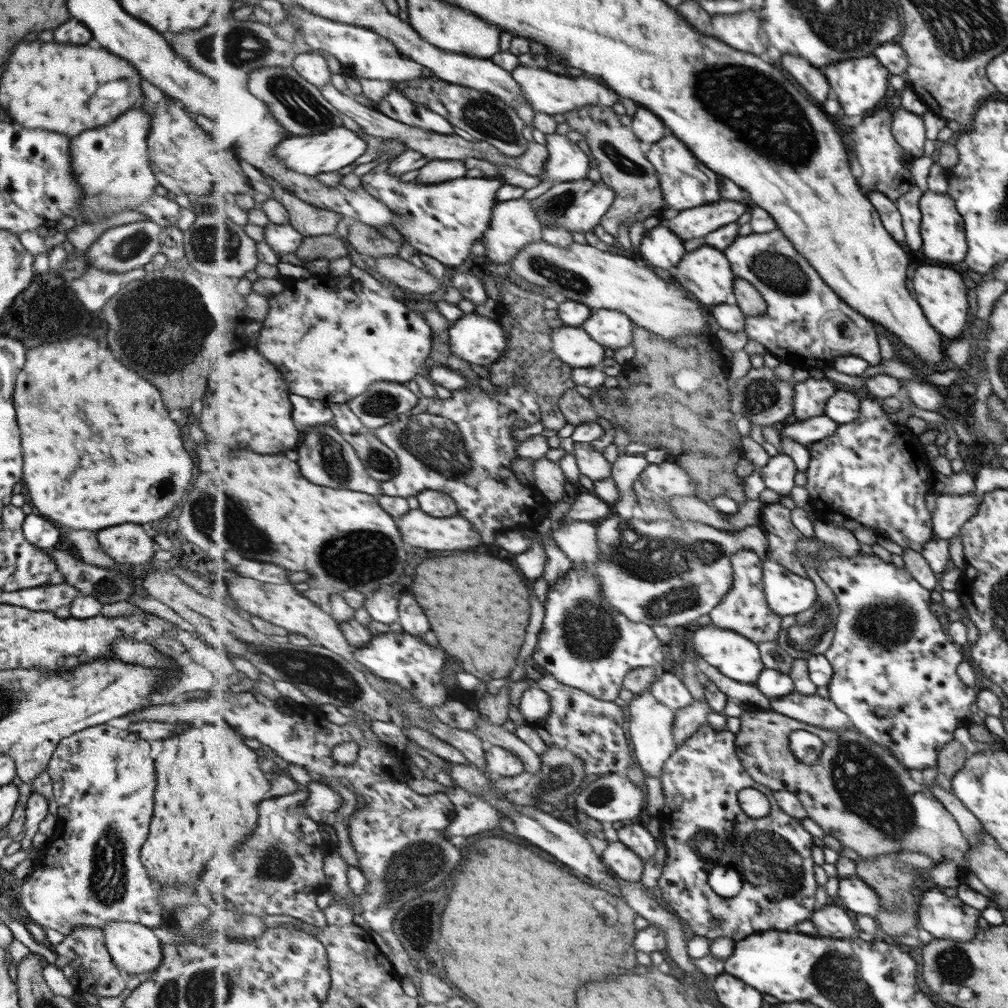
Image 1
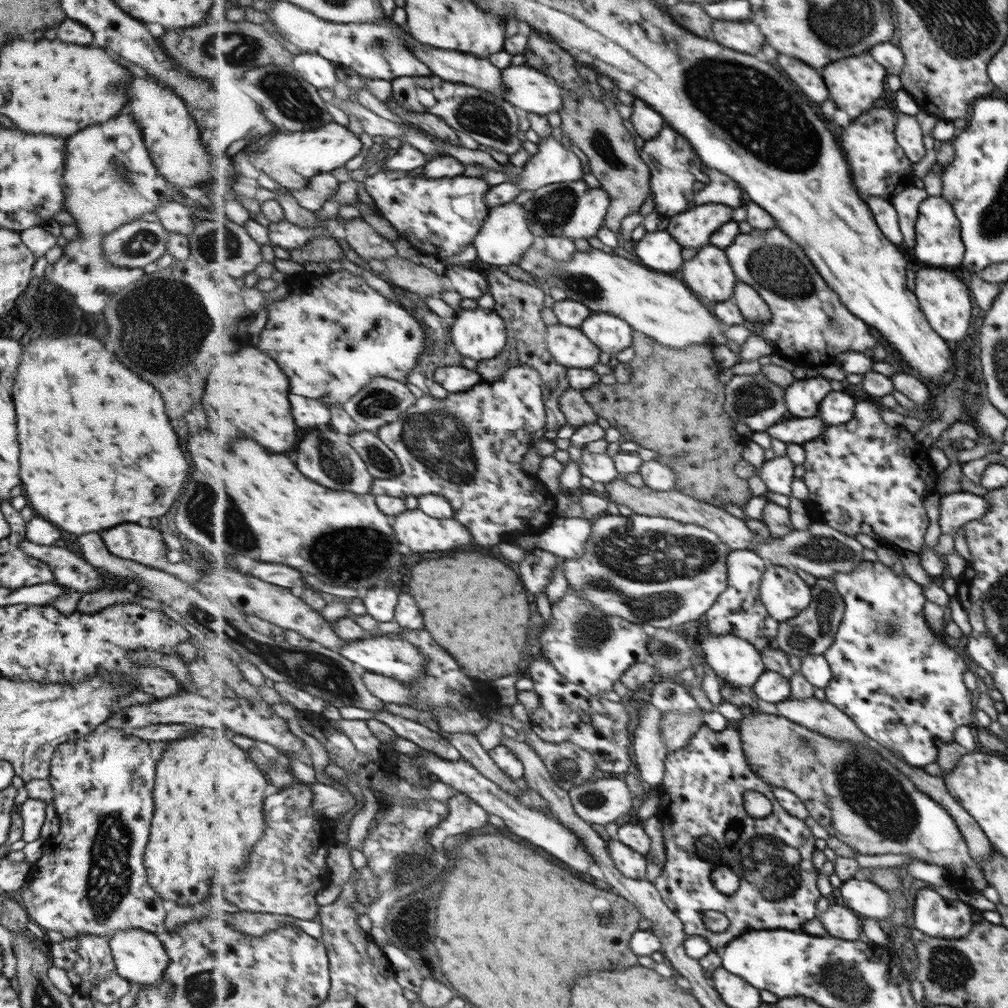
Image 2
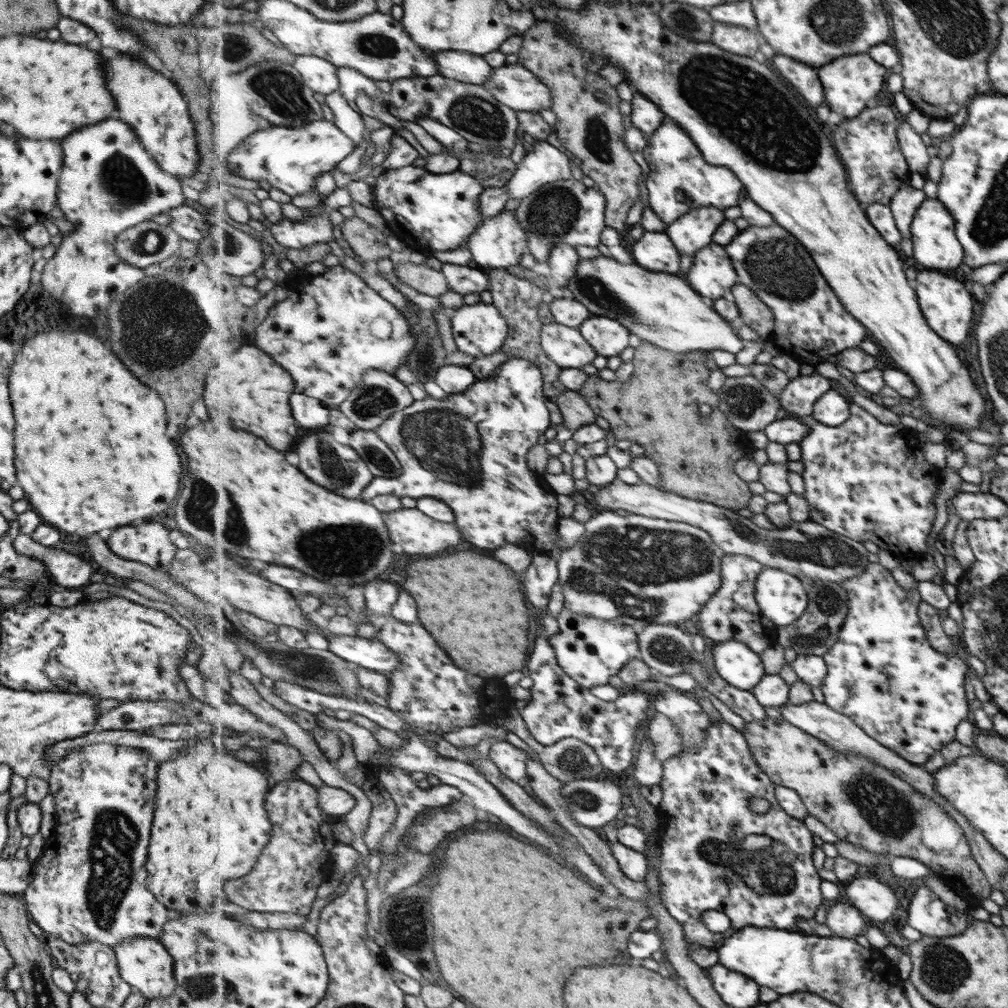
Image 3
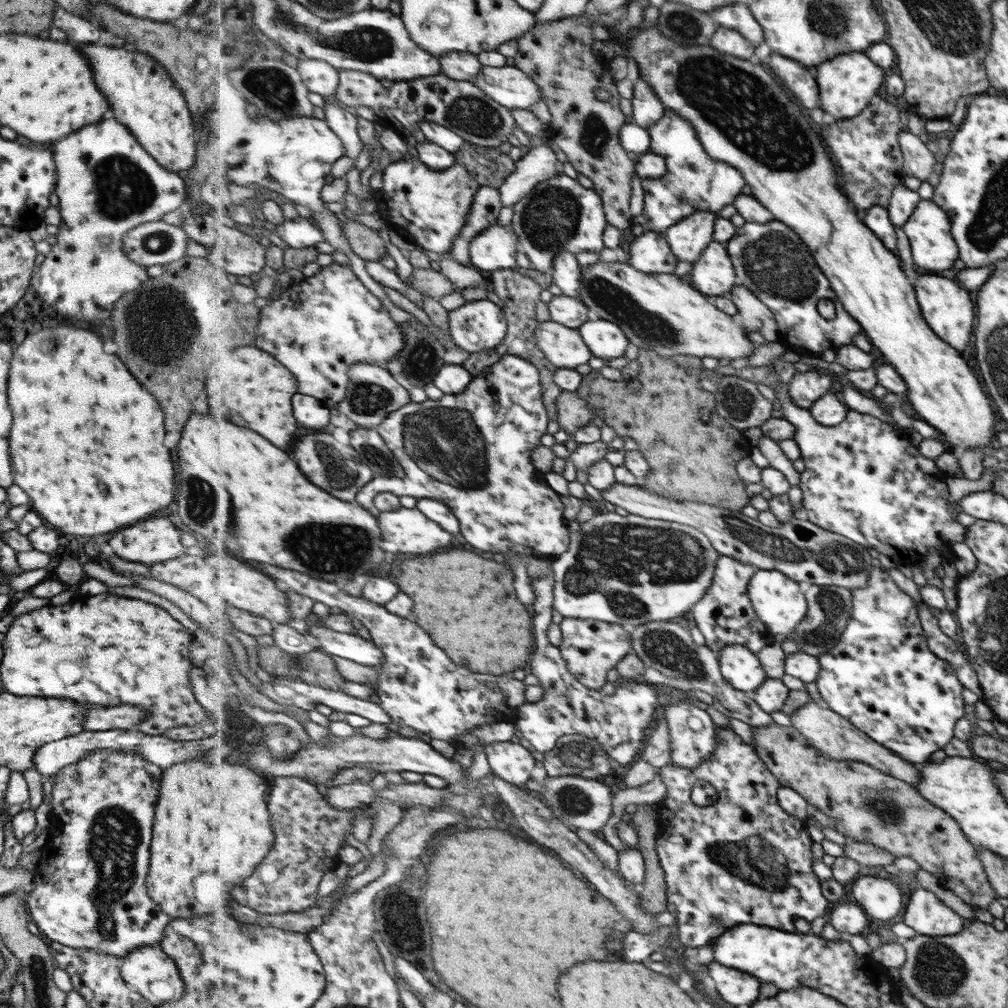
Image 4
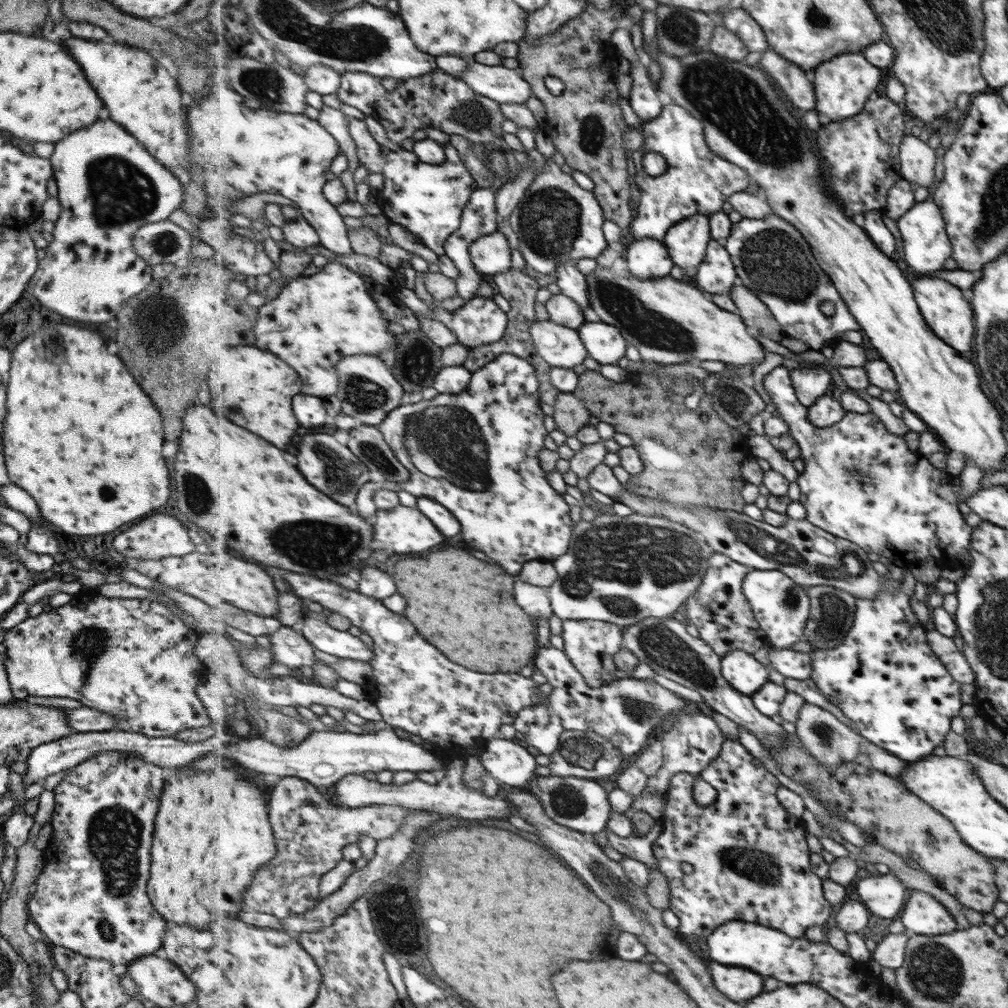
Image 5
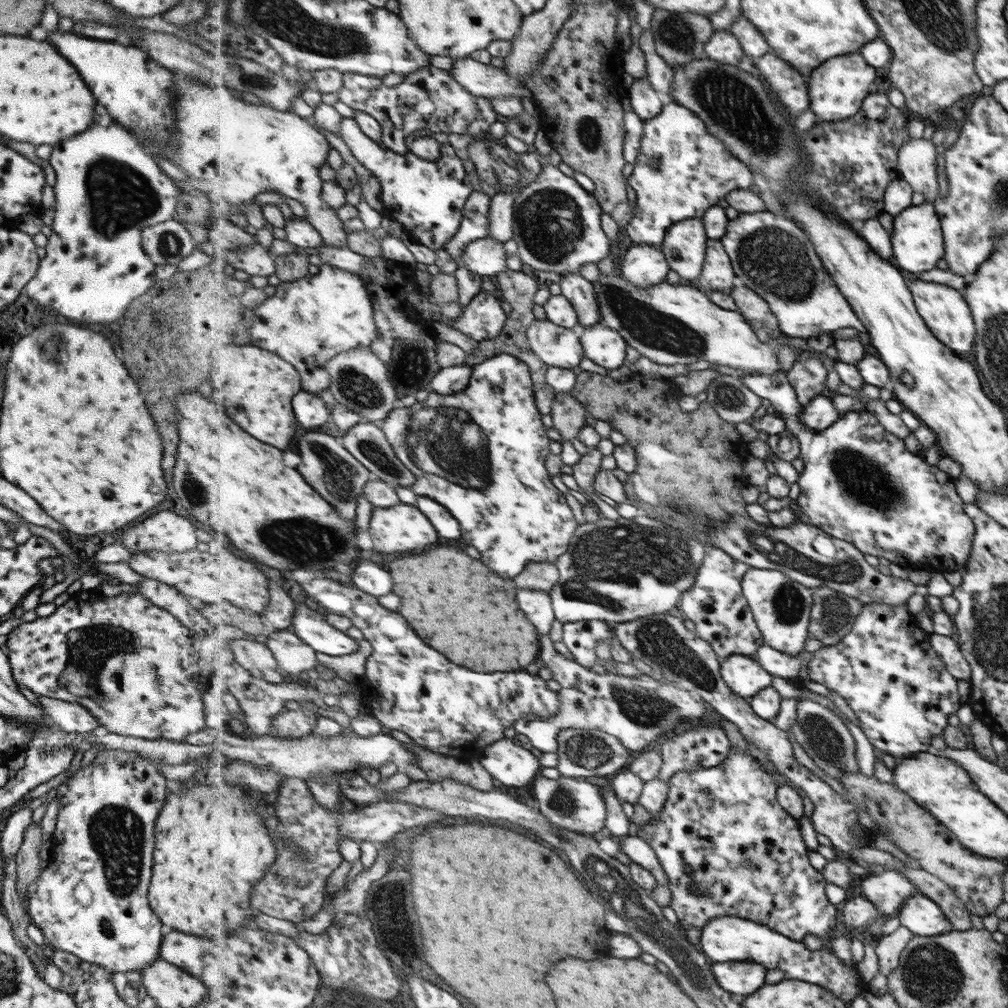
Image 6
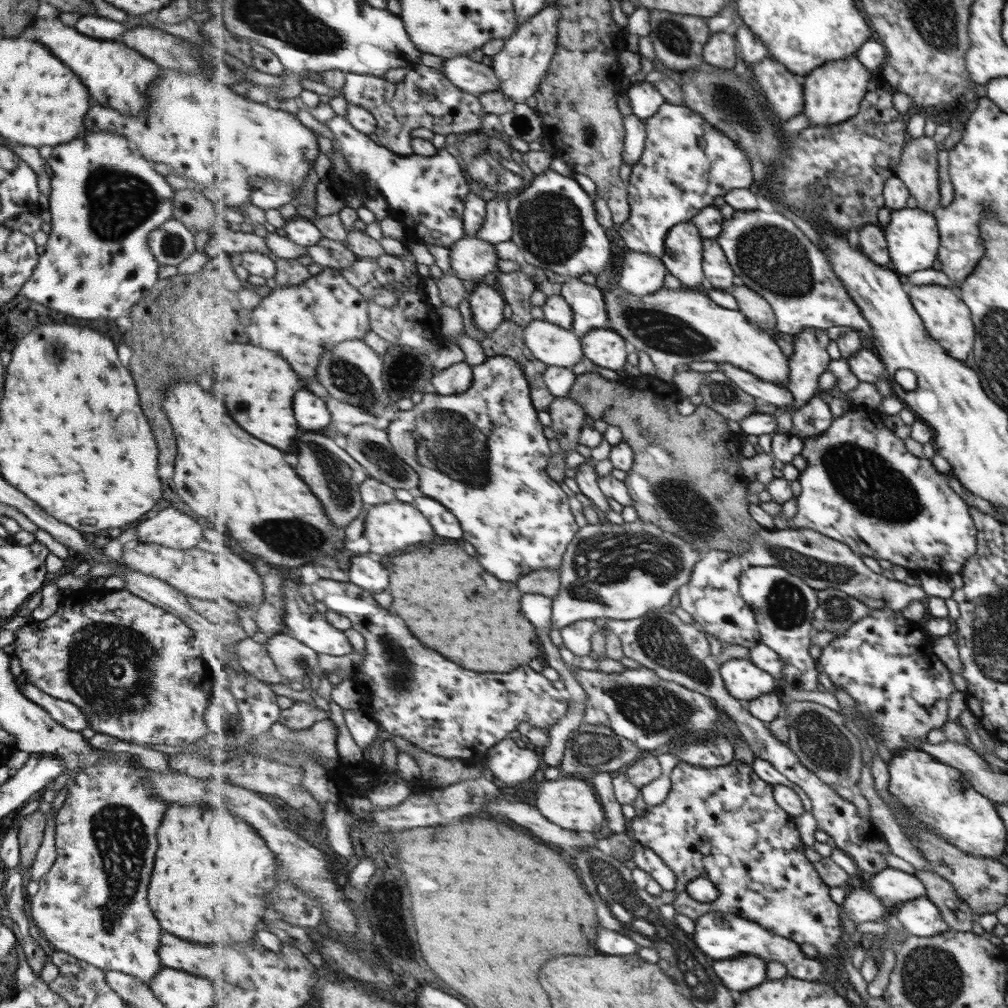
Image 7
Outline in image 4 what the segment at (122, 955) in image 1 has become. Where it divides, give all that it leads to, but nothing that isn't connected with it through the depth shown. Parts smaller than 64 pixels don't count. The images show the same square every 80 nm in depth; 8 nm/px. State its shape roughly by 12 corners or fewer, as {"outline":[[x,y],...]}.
{"outline":[[159,945],[121,958],[120,978],[147,1003],[179,1001],[183,980]]}

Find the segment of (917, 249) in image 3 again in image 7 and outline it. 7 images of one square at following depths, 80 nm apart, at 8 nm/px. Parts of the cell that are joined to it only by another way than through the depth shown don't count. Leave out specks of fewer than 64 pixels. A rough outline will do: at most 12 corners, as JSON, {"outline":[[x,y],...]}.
{"outline":[[903,207],[882,227],[899,275],[931,268],[939,248],[932,213]]}

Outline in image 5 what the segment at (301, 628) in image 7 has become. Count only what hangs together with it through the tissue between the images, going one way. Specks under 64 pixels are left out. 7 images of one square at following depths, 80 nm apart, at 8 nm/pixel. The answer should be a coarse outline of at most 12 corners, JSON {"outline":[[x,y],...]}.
{"outline":[[304,610],[302,634],[327,654],[370,662],[375,656],[362,636],[333,628]]}

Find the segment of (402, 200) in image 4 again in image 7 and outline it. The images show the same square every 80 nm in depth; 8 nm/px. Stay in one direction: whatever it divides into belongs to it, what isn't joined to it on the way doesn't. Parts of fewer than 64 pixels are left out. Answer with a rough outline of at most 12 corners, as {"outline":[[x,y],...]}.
{"outline":[[343,115],[322,124],[415,240],[466,236],[459,160],[400,155]]}

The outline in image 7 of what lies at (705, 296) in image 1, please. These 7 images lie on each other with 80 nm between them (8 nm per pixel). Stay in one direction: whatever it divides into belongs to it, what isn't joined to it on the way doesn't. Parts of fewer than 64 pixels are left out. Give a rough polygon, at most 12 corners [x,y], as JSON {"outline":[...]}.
{"outline":[[717,238],[705,239],[707,286],[735,286],[734,268]]}

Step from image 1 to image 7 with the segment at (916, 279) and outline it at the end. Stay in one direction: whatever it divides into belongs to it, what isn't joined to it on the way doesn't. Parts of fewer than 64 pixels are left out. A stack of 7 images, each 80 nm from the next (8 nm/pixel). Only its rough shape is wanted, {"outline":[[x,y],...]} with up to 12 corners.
{"outline":[[939,285],[908,291],[926,331],[951,357],[971,352],[963,301]]}

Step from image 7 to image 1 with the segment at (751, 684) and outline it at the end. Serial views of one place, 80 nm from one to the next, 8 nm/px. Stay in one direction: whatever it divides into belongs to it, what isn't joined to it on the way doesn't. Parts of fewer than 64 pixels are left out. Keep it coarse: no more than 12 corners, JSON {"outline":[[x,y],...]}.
{"outline":[[710,623],[694,631],[697,654],[733,680],[757,683],[759,645]]}

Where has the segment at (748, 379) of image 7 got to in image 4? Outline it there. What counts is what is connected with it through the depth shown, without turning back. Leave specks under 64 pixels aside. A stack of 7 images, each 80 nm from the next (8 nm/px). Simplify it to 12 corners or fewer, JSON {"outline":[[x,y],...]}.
{"outline":[[790,399],[805,517],[900,568],[953,561],[951,472],[906,431]]}

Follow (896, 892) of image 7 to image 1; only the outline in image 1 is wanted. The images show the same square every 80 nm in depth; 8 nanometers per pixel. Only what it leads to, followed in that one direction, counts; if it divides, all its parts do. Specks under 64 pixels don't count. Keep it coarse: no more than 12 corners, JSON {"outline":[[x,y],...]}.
{"outline":[[859,876],[839,879],[839,902],[876,918],[880,894]]}

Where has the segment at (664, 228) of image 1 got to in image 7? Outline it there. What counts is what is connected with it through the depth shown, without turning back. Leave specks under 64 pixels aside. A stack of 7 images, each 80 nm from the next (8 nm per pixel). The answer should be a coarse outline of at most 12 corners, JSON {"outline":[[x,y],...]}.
{"outline":[[628,250],[618,284],[637,296],[663,288],[662,258]]}

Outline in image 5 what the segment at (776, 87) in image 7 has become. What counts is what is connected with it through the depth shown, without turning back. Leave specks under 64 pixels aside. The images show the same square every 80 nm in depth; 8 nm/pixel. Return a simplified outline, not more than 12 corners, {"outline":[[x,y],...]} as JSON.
{"outline":[[766,51],[759,66],[801,110],[817,104],[815,86],[797,64]]}

